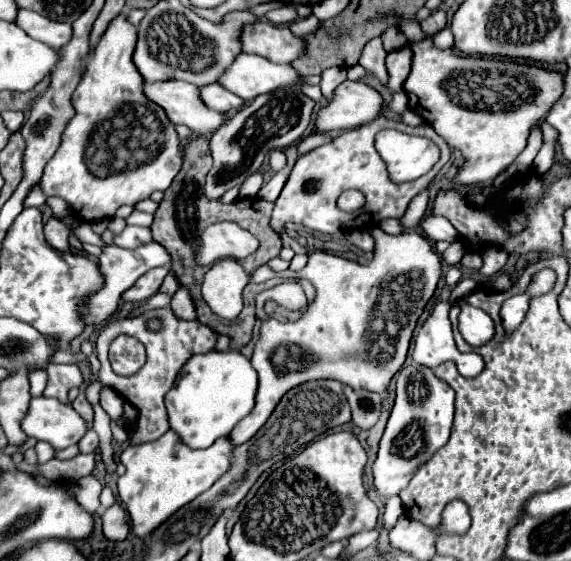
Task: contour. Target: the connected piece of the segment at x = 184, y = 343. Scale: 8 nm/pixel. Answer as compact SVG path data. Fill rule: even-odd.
M170 307L164 309L154 309L148 311L136 319L118 319L108 323L98 339L96 339L96 353L100 359L100 371L98 371L98 379L108 385L114 387L116 391L120 391L120 395L132 403L138 411L140 411L140 419L136 423L136 431L130 433L130 443L138 445L138 443L146 443L146 441L154 441L158 437L162 437L170 425L168 425L168 417L166 417L166 407L164 407L164 395L172 389L176 377L180 375L184 363L198 353L208 353L214 349L216 343L216 333L210 327L204 327L200 321L180 321L172 315ZM148 319L160 319L162 327L158 331L150 331L148 329ZM120 333L132 335L136 337L144 347L146 347L146 363L138 369L138 373L134 375L116 375L110 369L110 361L108 361L108 347L110 341L114 341Z

